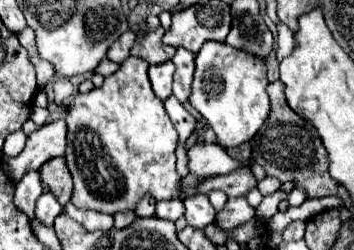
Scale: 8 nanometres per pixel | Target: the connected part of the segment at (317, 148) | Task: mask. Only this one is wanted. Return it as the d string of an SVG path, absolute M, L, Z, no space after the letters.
M281 81L269 83L267 93L271 97L271 113L263 127L257 131L257 135L251 139L253 147L253 161L265 169L269 177L279 179L281 183L291 181L295 187L303 189L307 193L307 199L315 197L327 197L337 193L337 181L329 175L329 159L327 151L321 143L321 137L317 129L301 119L285 101L285 85Z

